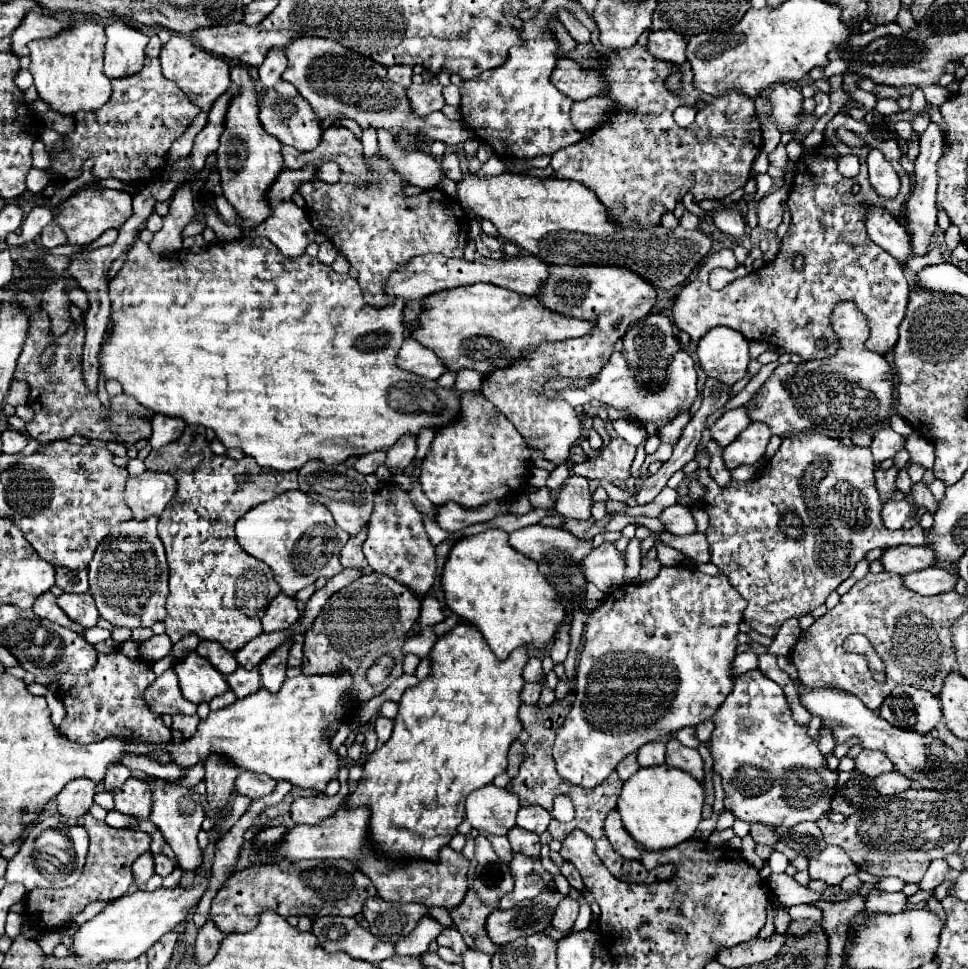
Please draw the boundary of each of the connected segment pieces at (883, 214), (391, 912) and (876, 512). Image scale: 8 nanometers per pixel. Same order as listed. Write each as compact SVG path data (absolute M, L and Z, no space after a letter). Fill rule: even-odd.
M870 207L870 215L866 221L868 237L880 245L884 251L888 251L902 267L906 267L908 257L912 257L912 243L910 235L906 233L906 227L898 223L888 211Z
M372 897L364 903L364 919L370 923L370 931L382 939L396 943L400 937L408 935L422 915L428 915L426 907L420 903L398 903Z
M798 433L798 435L792 435L792 437L784 437L782 439L782 445L780 449L776 451L776 455L770 459L770 463L766 463L766 467L762 471L758 471L758 475L750 481L744 481L744 483L738 483L738 481L730 481L726 487L720 487L708 473L708 469L700 469L700 477L698 477L698 483L702 485L704 489L704 499L702 499L702 505L710 517L710 525L706 529L706 537L708 537L708 543L710 543L710 561L730 579L730 583L736 587L736 591L748 601L748 607L744 611L744 621L754 629L758 631L760 635L766 635L766 637L774 637L778 633L778 629L782 627L784 621L792 619L792 617L802 617L810 611L814 611L816 607L824 605L826 597L844 581L852 575L852 569L856 567L856 563L860 559L864 559L864 555L872 549L888 549L888 547L896 547L896 545L924 545L926 539L924 539L924 529L920 525L914 525L912 529L908 531L890 531L884 527L882 523L882 499L878 495L878 489L876 489L876 479L874 479L874 461L872 461L872 451L868 447L842 447L838 443L838 439L832 439L832 437L826 437L826 435L820 435L820 433Z

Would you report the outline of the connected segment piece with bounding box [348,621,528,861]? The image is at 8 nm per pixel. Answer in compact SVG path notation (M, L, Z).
M460 621L452 631L448 631L446 635L442 635L432 651L430 651L430 673L426 679L422 679L418 685L406 689L406 693L402 695L400 699L400 711L394 719L394 733L392 737L386 741L386 745L378 747L372 755L368 755L366 763L364 763L364 775L362 779L358 781L354 793L350 795L348 799L348 807L360 807L360 805L370 805L372 807L372 823L370 823L370 833L372 833L372 841L378 849L386 851L388 857L404 857L404 859L428 859L428 861L436 861L438 859L438 851L448 845L448 841L456 835L456 827L462 823L464 819L464 801L466 797L474 791L474 789L480 789L488 783L492 783L492 779L500 773L506 771L506 757L508 757L508 749L510 749L510 743L514 743L514 739L518 739L518 735L524 731L522 727L522 721L518 719L518 709L522 705L522 699L520 699L520 693L522 693L522 687L524 687L524 667L528 663L528 647L526 645L520 645L518 649L514 649L510 653L510 657L506 661L500 661L488 647L486 639L482 637L482 633L478 631L476 625L472 623L466 623L466 621Z

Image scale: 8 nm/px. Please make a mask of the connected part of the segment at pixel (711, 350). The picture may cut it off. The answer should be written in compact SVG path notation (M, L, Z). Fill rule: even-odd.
M714 327L700 339L698 359L708 377L732 387L746 375L748 339L730 327Z

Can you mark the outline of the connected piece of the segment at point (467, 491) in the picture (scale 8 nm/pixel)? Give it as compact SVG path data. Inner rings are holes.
M482 391L460 393L456 423L444 425L422 461L420 483L426 497L438 507L448 501L478 507L486 499L506 499L526 487L530 451L514 425L498 413L498 407Z

